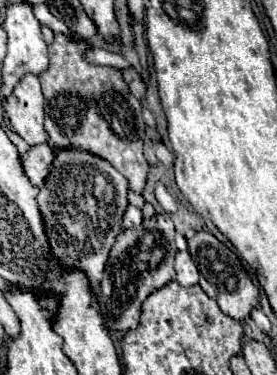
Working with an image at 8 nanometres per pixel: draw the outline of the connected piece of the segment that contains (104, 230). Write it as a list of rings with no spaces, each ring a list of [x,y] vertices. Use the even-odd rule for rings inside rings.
[[[54,148],[50,174],[46,176],[46,182],[40,186],[36,202],[44,218],[44,230],[46,230],[46,236],[50,238],[54,258],[58,258],[58,264],[62,266],[62,270],[82,270],[86,278],[90,280],[92,290],[100,288],[106,258],[118,234],[122,232],[122,214],[126,212],[126,206],[128,206],[128,190],[130,186],[126,178],[114,166],[110,166],[110,162],[106,162],[104,158],[98,158],[96,154],[90,154],[86,150]]]

